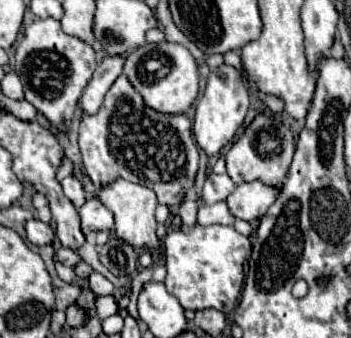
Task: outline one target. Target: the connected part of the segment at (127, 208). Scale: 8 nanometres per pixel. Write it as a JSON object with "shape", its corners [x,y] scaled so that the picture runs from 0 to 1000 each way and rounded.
{"shape":[[[333,530],[311,553],[288,559],[276,577],[282,577],[282,595],[293,607],[305,607],[305,618],[322,624],[322,636],[328,636],[328,689],[333,689],[339,707],[362,713],[385,737],[413,737],[419,749],[430,749],[447,766],[464,760],[459,713],[442,695],[447,583],[442,583],[442,571],[430,559],[419,559],[407,547],[385,547],[385,541],[356,536],[356,530]]]}

